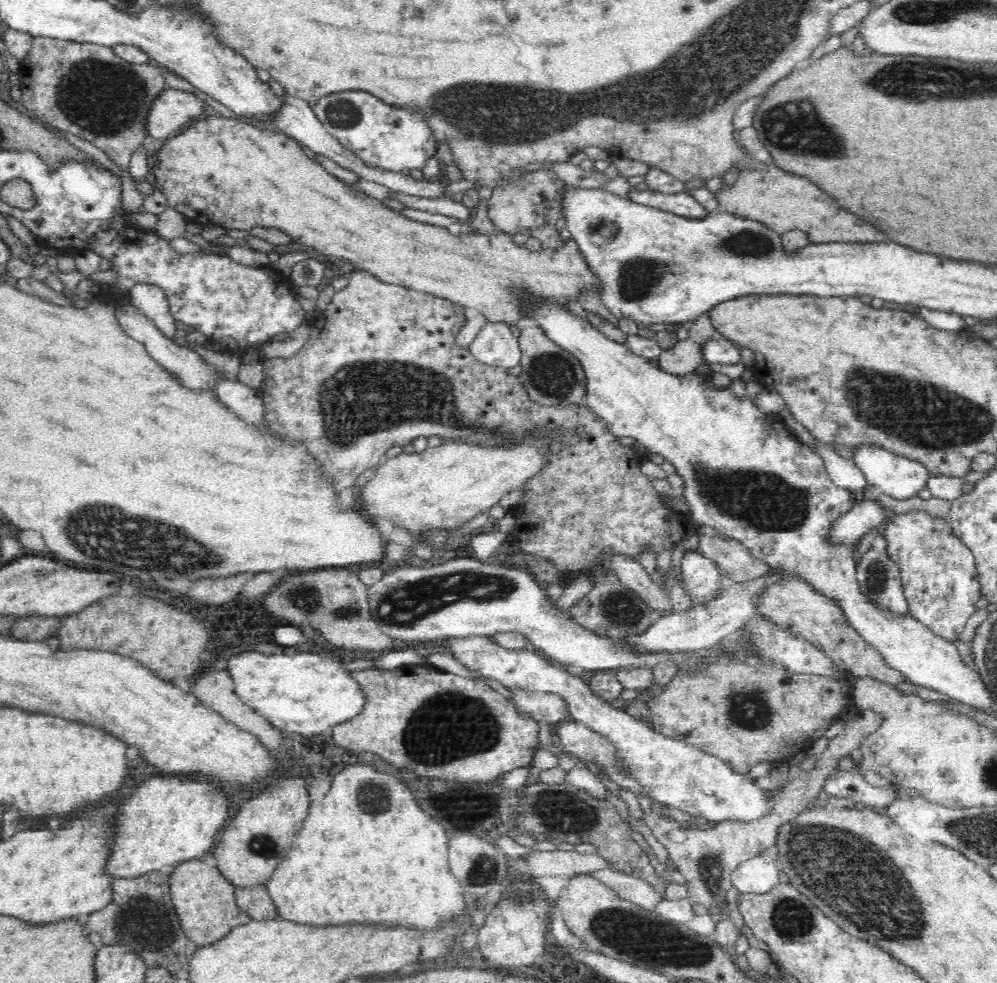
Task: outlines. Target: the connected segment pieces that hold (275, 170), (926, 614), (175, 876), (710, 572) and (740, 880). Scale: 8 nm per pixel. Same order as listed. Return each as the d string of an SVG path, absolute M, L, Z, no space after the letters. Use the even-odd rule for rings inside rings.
M221 115L195 121L158 144L154 155L157 161L152 170L153 182L165 193L167 206L178 210L187 221L206 227L216 225L247 231L254 226L277 228L294 241L310 247L312 253L319 252L326 259L370 273L385 283L399 284L466 308L476 308L488 322L518 324L518 320L523 318L520 293L516 288L525 288L535 296L548 296L547 300L566 306L568 300L577 300L580 288L596 291L598 286L598 279L592 275L573 239L561 249L532 252L525 245L514 243L512 235L506 233L455 236L440 226L408 219L382 205L380 200L358 193L344 181L330 175L315 160L306 156L296 139L269 133L245 119ZM218 210L224 212L224 222L210 222L208 216Z
M926 512L892 516L882 535L887 541L887 554L898 565L911 616L926 625L935 636L953 643L960 642L959 637L966 628L966 622L974 614L976 603L980 600L980 583L970 549L954 535L946 519L936 519Z
M201 859L176 865L168 880L170 899L180 927L190 941L199 946L224 938L234 927L248 924L250 917L236 903L236 887L226 881L217 868L207 866Z
M694 551L685 552L683 555L680 583L692 607L718 598L726 586L732 584L713 560Z
M769 852L740 864L732 874L732 885L741 893L766 894L780 883L781 873Z

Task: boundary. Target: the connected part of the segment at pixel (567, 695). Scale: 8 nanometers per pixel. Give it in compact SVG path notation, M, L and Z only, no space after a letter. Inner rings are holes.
M470 636L468 639L454 638L447 640L442 646L443 650L454 654L456 660L460 660L466 668L480 672L482 676L494 678L507 688L523 688L524 690L537 690L538 692L550 692L560 695L567 704L570 718L586 727L608 737L608 741L614 745L614 755L620 765L626 765L626 770L631 777L637 780L648 797L661 802L666 808L686 812L694 818L704 816L710 822L721 823L724 821L750 822L761 819L770 814L772 795L766 796L764 789L756 785L756 779L747 774L736 772L729 764L726 764L717 756L706 754L702 750L694 748L691 744L656 732L655 729L628 714L623 708L611 703L593 693L586 681L563 669L550 665L548 659L537 652L524 652L523 649L508 650L497 646L487 636Z

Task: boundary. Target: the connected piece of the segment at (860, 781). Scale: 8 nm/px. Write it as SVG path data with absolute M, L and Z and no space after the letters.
M857 769L834 772L824 782L821 792L824 799L833 796L838 799L850 799L854 803L864 802L868 806L888 806L888 804L894 802L895 798L898 798L898 796L894 796L894 791L890 789L890 800L888 800L888 792L874 788L864 780L861 772Z

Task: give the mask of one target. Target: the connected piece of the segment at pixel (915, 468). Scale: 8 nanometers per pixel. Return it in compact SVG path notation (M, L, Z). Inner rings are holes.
M863 443L851 446L851 451L852 462L864 473L866 484L882 488L883 494L894 500L906 500L906 498L917 496L918 490L926 486L928 476L931 475L928 469L918 461L895 455L878 445Z

